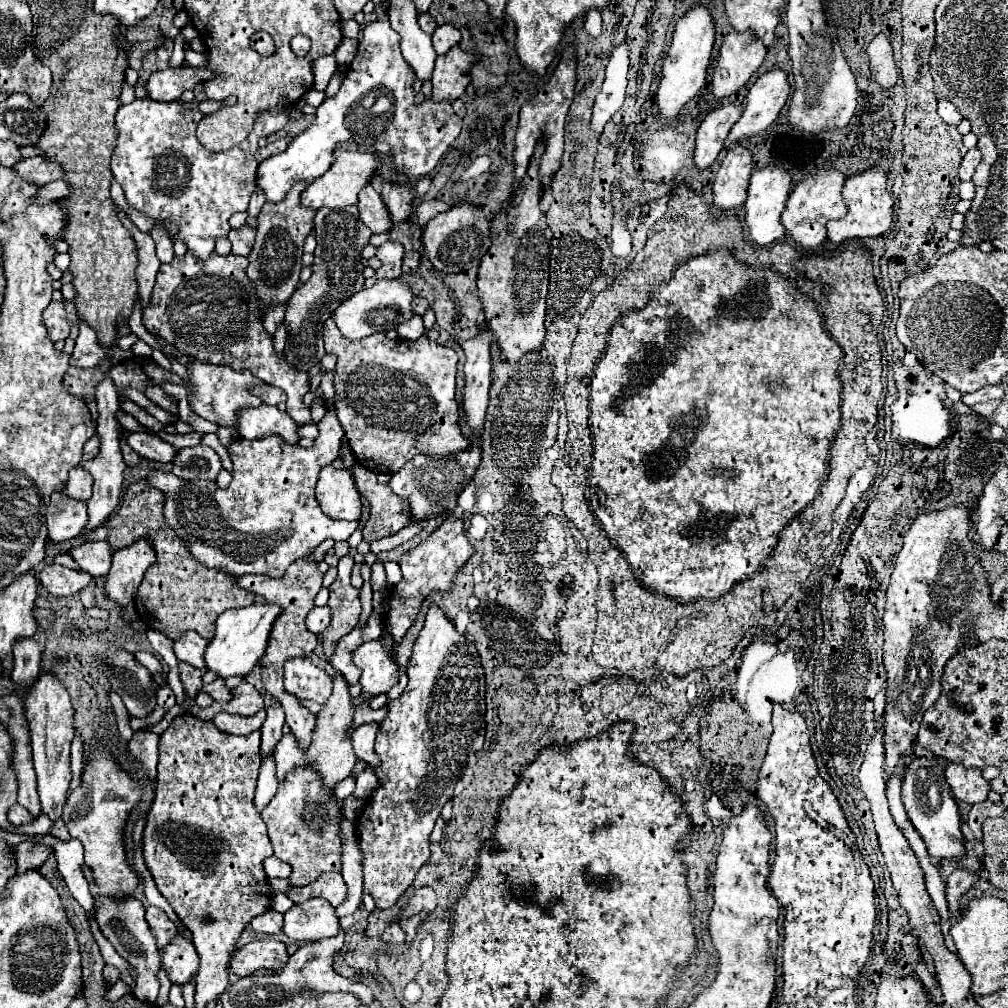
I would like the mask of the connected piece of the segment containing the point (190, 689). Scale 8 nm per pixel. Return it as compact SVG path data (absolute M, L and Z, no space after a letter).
M180 662L180 680L182 680L182 684L184 684L186 696L190 696L190 698L196 698L196 696L198 696L198 692L200 692L202 686L204 686L204 684L202 684L202 676L204 676L202 670Z

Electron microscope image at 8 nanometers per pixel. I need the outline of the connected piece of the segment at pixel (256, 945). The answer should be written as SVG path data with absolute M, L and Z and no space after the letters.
M264 938L248 942L244 948L236 950L230 960L230 968L238 976L250 976L260 968L278 970L286 960L288 960L286 944L274 938Z

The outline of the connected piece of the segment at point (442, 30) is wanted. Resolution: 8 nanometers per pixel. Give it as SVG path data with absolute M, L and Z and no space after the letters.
M450 24L438 26L436 32L432 34L432 42L434 42L434 50L438 54L446 54L452 46L456 46L460 42L460 30Z

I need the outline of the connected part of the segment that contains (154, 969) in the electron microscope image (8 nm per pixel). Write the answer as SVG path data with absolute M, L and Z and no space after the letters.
M96 896L96 922L102 930L102 934L112 942L116 952L128 962L128 966L136 972L136 988L134 996L142 1002L156 1002L158 996L158 970L162 966L160 962L160 950L156 946L156 938L150 932L150 926L144 918L146 910L140 900L136 898L126 898L126 900L114 900L114 898L104 898Z

